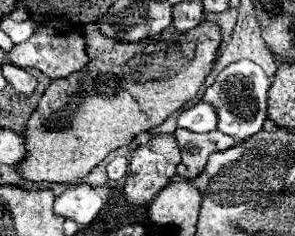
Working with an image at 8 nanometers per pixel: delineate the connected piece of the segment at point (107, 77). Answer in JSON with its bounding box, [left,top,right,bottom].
[16,22,220,184]

